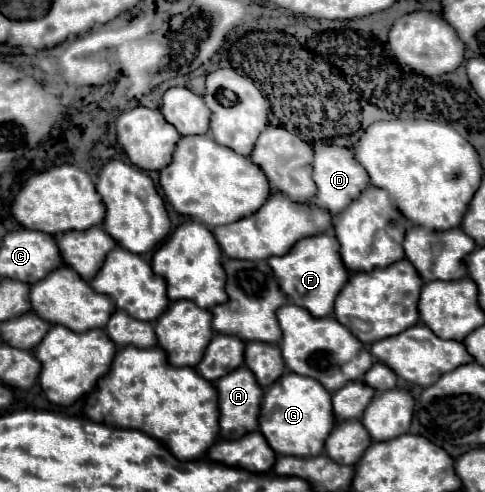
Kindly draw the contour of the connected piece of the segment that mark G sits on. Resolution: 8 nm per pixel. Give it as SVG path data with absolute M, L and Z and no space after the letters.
M282 374L264 392L258 430L264 434L268 446L282 456L318 456L324 452L324 440L334 428L330 392L312 378L300 374Z

